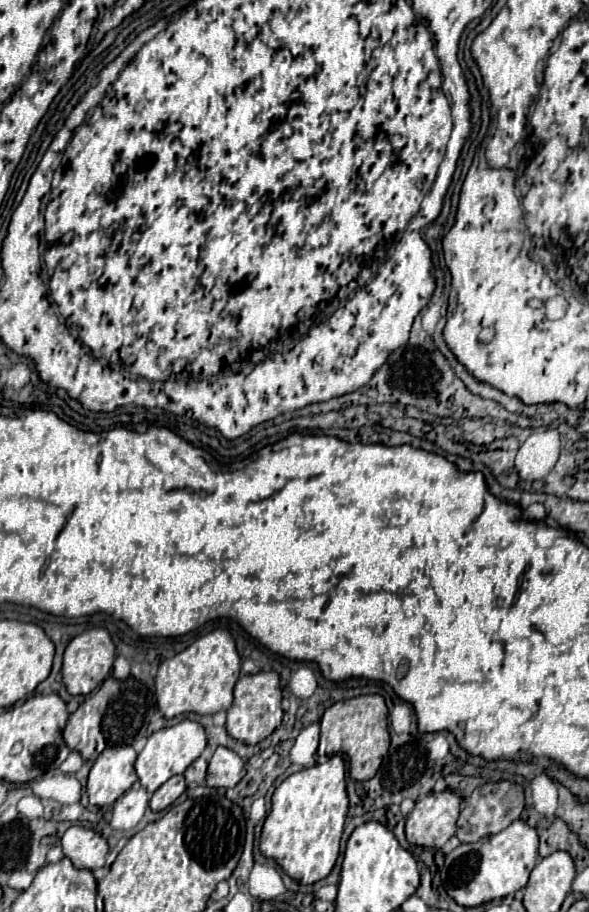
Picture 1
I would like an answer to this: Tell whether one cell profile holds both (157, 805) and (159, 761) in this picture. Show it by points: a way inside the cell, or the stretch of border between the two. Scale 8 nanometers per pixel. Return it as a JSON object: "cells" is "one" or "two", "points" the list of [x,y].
{"cells":"two","points":[[151,796],[164,783],[166,783],[166,781],[168,781],[170,777],[173,777],[174,775],[184,774]]}

